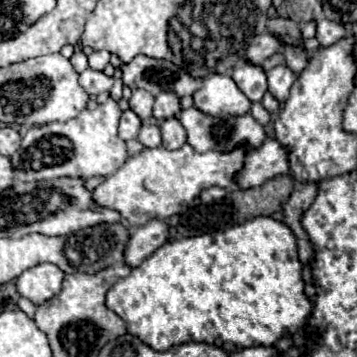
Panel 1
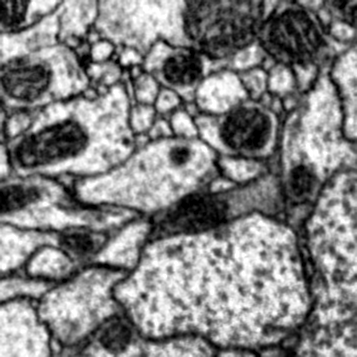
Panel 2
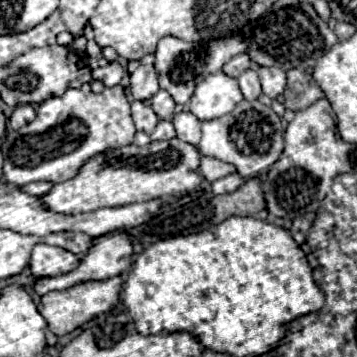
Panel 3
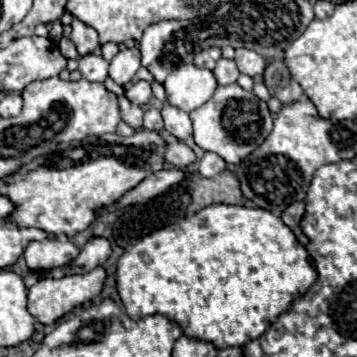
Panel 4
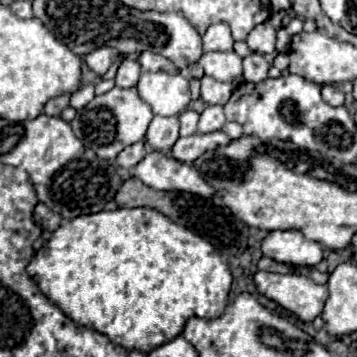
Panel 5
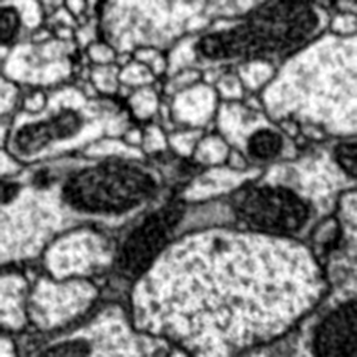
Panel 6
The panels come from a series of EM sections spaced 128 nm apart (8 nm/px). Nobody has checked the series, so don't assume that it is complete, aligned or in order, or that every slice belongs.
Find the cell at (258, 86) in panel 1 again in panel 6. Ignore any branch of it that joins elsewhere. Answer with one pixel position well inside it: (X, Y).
(230, 88)

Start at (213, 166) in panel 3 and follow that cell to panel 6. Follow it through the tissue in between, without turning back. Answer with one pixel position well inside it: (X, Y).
(104, 148)

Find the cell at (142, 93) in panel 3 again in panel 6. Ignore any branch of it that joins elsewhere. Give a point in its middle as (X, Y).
(136, 74)

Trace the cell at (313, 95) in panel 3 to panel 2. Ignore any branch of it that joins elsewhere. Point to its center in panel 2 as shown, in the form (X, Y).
(305, 73)

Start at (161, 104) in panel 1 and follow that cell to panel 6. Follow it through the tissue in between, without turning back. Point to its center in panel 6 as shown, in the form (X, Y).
(144, 102)

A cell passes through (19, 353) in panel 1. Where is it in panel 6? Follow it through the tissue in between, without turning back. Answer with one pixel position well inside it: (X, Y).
(1, 299)

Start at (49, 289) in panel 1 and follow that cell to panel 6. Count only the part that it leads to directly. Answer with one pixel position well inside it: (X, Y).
(83, 253)

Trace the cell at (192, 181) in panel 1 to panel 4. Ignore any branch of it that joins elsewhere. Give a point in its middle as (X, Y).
(61, 193)

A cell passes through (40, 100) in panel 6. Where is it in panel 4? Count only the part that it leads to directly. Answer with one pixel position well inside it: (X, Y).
(11, 106)

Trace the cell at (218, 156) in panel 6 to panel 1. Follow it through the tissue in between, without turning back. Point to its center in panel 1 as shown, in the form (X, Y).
(174, 137)

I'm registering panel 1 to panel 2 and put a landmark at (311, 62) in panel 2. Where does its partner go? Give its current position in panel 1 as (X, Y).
(302, 66)

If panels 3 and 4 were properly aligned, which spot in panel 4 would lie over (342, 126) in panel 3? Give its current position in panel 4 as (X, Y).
(326, 107)

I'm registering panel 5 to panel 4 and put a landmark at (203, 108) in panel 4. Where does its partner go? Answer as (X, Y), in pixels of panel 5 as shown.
(144, 108)

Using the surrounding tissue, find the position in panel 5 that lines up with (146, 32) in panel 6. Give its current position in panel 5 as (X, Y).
(219, 20)

